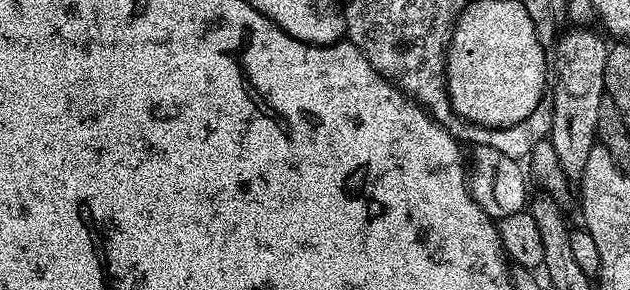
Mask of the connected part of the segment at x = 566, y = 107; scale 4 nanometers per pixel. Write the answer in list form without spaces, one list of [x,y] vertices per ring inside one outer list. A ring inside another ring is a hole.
[[[571,26],[568,27],[568,32],[558,37],[557,43],[553,49],[553,83],[549,88],[549,99],[551,102],[551,134],[550,142],[557,152],[557,159],[560,163],[561,170],[564,172],[568,181],[579,182],[582,181],[585,173],[585,162],[589,158],[589,150],[593,150],[593,146],[597,142],[597,110],[601,110],[601,98],[605,95],[603,87],[605,86],[605,58],[607,57],[607,49],[609,47],[608,41],[603,41],[597,33],[595,28],[591,26]]]

